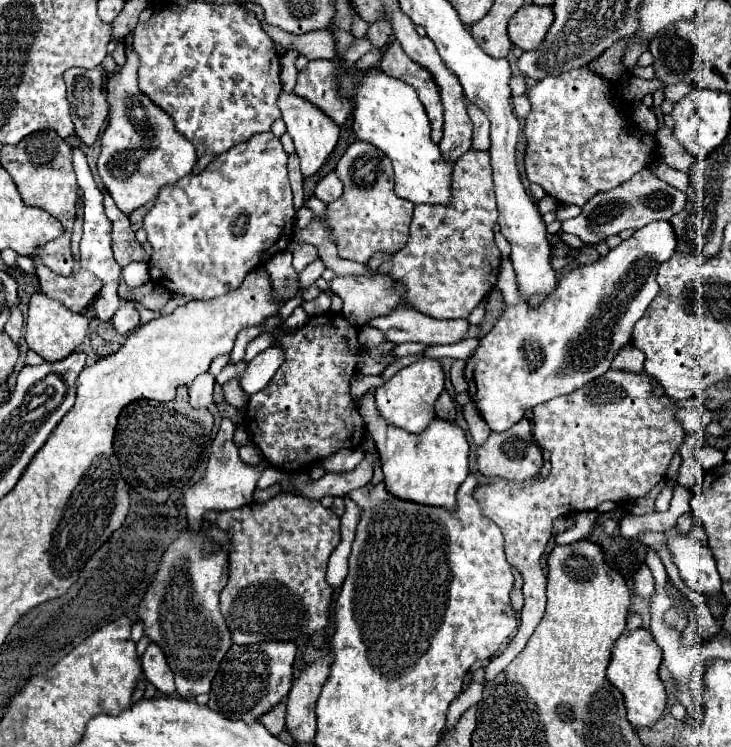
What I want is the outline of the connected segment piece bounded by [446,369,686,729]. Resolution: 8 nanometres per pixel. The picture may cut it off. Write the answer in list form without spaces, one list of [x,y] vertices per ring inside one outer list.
[[[610,369],[600,379],[594,379],[590,383],[586,383],[582,389],[576,389],[570,395],[550,399],[548,403],[542,403],[534,409],[534,439],[536,439],[538,445],[548,449],[550,455],[552,455],[550,457],[552,469],[550,469],[546,479],[532,479],[523,482],[496,479],[490,485],[478,485],[476,487],[474,497],[480,503],[482,515],[492,519],[502,529],[506,559],[524,577],[522,591],[524,591],[526,603],[524,603],[524,609],[520,613],[520,627],[518,627],[516,637],[510,641],[510,645],[500,655],[496,655],[488,663],[484,681],[482,683],[472,681],[468,685],[468,689],[462,691],[452,701],[452,705],[448,709],[446,729],[450,729],[468,707],[476,705],[482,699],[484,685],[490,679],[494,679],[516,655],[520,655],[520,651],[528,643],[530,635],[534,633],[536,625],[540,623],[540,619],[544,615],[544,607],[546,607],[546,575],[542,571],[540,557],[546,549],[548,539],[552,537],[552,531],[548,531],[548,527],[552,527],[554,519],[558,519],[560,515],[568,515],[568,513],[574,513],[574,511],[592,511],[602,501],[626,503],[628,499],[644,497],[656,483],[664,481],[666,479],[666,469],[668,469],[668,463],[670,463],[672,455],[680,449],[680,445],[686,439],[686,431],[684,431],[682,423],[676,419],[676,411],[678,411],[678,401],[676,399],[672,399],[668,395],[664,395],[664,397],[654,395],[652,377],[648,373],[644,373],[644,371],[642,373],[626,373],[626,371]]]

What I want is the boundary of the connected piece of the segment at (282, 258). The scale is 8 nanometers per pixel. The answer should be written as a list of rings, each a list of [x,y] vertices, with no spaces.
[[[282,251],[282,253],[274,255],[264,267],[272,279],[272,291],[276,291],[276,299],[284,299],[284,303],[286,303],[286,301],[294,299],[298,293],[304,299],[314,299],[320,295],[318,285],[302,287],[302,283],[298,281],[298,273],[292,267],[290,251]]]

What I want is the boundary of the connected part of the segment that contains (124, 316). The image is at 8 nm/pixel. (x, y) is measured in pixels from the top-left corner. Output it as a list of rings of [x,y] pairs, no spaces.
[[[122,301],[122,307],[112,317],[112,323],[114,323],[114,327],[120,329],[120,333],[134,331],[140,325],[140,315],[136,311],[136,303],[134,301]]]

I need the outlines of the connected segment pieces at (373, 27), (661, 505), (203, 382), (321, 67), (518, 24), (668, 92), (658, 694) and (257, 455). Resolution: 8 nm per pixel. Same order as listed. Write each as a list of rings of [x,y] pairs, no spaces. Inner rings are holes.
[[[384,15],[376,23],[370,23],[370,27],[366,31],[366,39],[372,43],[372,49],[382,49],[388,43],[390,35],[392,35],[392,29]]]
[[[666,483],[666,485],[664,485],[664,489],[662,489],[660,497],[658,497],[658,499],[656,499],[656,503],[654,503],[654,511],[666,511],[666,509],[668,509],[670,499],[672,499],[670,485],[672,485],[672,483]]]
[[[210,373],[198,375],[192,381],[192,385],[188,387],[192,407],[210,407],[212,405],[212,389],[214,389],[214,377]]]
[[[310,61],[306,69],[298,73],[294,93],[314,103],[338,125],[342,125],[352,111],[352,77],[344,71],[336,73],[334,61]]]
[[[522,5],[508,23],[508,37],[514,47],[534,51],[554,21],[550,5]]]
[[[676,83],[676,85],[668,85],[666,89],[664,89],[664,97],[666,99],[670,99],[670,101],[680,101],[686,93],[690,93],[694,87],[692,85],[688,85],[688,83]]]
[[[648,629],[626,631],[612,649],[612,659],[608,665],[608,679],[624,695],[626,715],[636,731],[644,727],[652,727],[664,713],[666,691],[658,677],[660,663],[662,663],[662,649],[656,645]]]
[[[248,443],[248,445],[240,447],[240,459],[246,465],[258,465],[264,457],[262,457],[262,451],[254,443]]]

